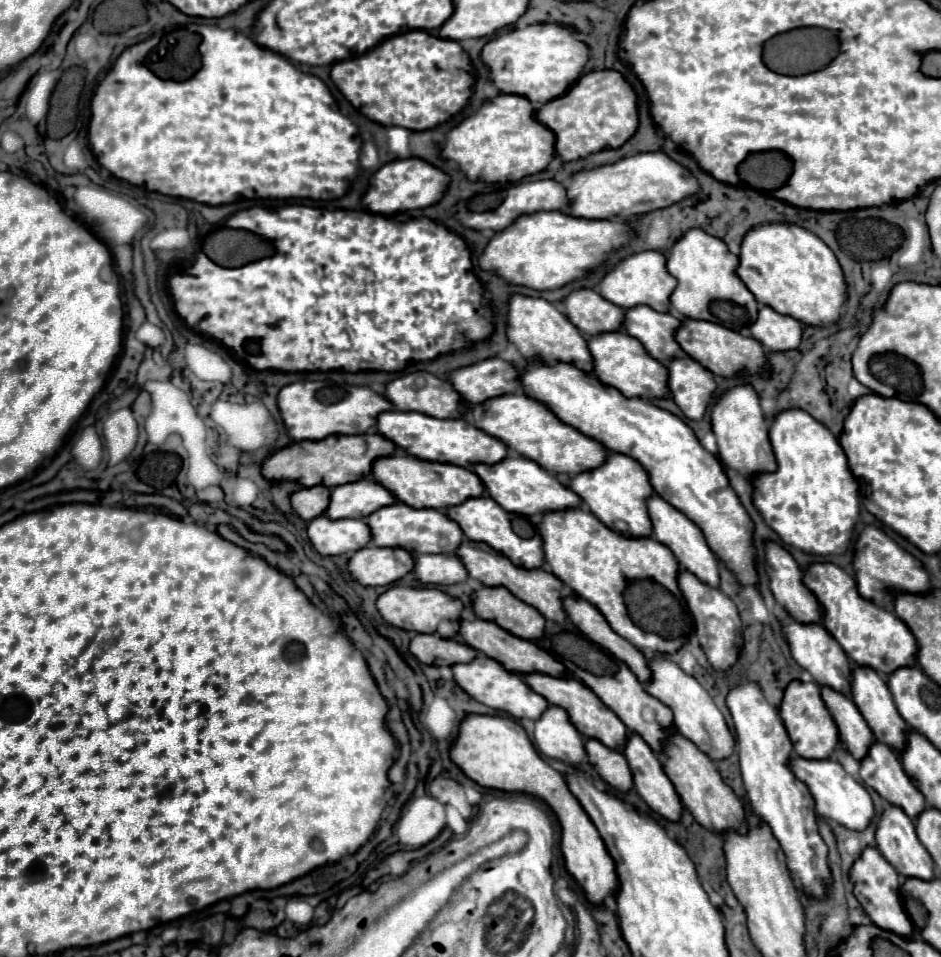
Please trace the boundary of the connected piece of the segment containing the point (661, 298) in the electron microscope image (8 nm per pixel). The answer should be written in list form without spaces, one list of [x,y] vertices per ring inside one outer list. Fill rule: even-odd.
[[[643,251],[643,253],[623,259],[615,269],[607,271],[607,275],[603,277],[603,281],[599,283],[597,289],[607,301],[611,301],[623,309],[647,305],[659,313],[667,313],[669,295],[673,293],[673,287],[677,287],[677,279],[673,279],[673,275],[669,275],[669,271],[665,271],[665,255],[659,251]]]

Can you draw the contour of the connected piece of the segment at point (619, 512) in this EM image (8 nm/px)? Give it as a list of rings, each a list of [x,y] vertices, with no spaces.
[[[609,453],[607,461],[593,469],[585,471],[571,479],[571,489],[589,505],[591,513],[599,517],[609,529],[625,537],[651,537],[653,525],[647,511],[647,499],[653,495],[653,485],[649,483],[647,471],[631,457],[621,453]]]

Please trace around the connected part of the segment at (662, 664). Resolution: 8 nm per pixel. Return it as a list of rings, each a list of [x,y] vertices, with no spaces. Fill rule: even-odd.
[[[653,659],[649,661],[649,667],[653,671],[651,681],[645,685],[647,693],[659,699],[663,705],[667,705],[673,711],[673,723],[675,729],[693,741],[709,759],[723,761],[735,751],[735,739],[725,723],[725,717],[709,697],[709,693],[699,685],[699,681],[691,675],[685,675],[675,663],[665,659]]]

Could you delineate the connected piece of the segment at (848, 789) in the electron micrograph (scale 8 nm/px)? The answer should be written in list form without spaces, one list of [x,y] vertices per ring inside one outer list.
[[[793,755],[791,757],[791,769],[793,773],[797,775],[797,779],[801,779],[813,799],[815,799],[815,807],[817,807],[817,813],[825,819],[831,819],[847,829],[853,829],[853,831],[863,831],[867,829],[867,825],[871,823],[871,819],[875,817],[875,807],[873,807],[873,799],[869,795],[869,791],[859,783],[855,781],[843,767],[841,763],[837,761],[831,761],[831,759],[823,759],[823,761],[815,761],[815,759],[803,759],[803,757],[797,757]]]

